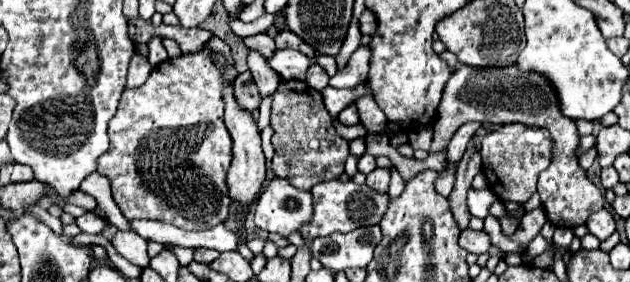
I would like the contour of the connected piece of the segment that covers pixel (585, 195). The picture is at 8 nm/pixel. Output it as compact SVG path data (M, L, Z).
M463 64L457 66L457 70L447 80L443 98L439 102L439 122L433 126L435 136L433 136L431 152L437 152L443 146L447 146L453 132L461 124L471 122L471 120L473 122L493 122L493 124L523 122L527 126L547 128L551 132L555 148L553 148L551 166L539 174L537 192L541 196L541 204L547 212L549 222L555 226L575 228L579 224L585 224L593 212L603 208L605 198L599 192L599 188L587 180L585 170L581 170L581 166L575 158L575 148L579 144L575 120L565 118L559 112L553 88L539 74L519 72L515 66L509 66L509 68L497 68L497 82L491 82L491 80L493 80L493 76L489 76L489 68L463 66Z

